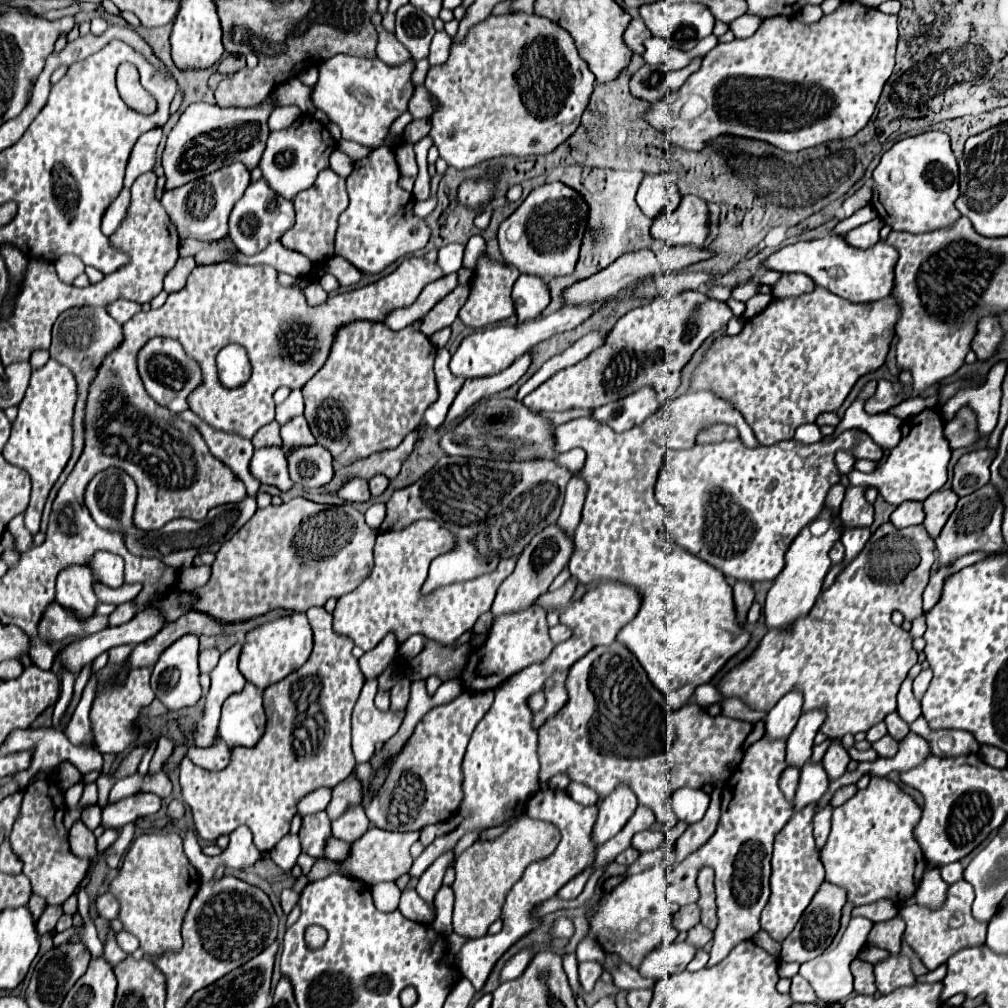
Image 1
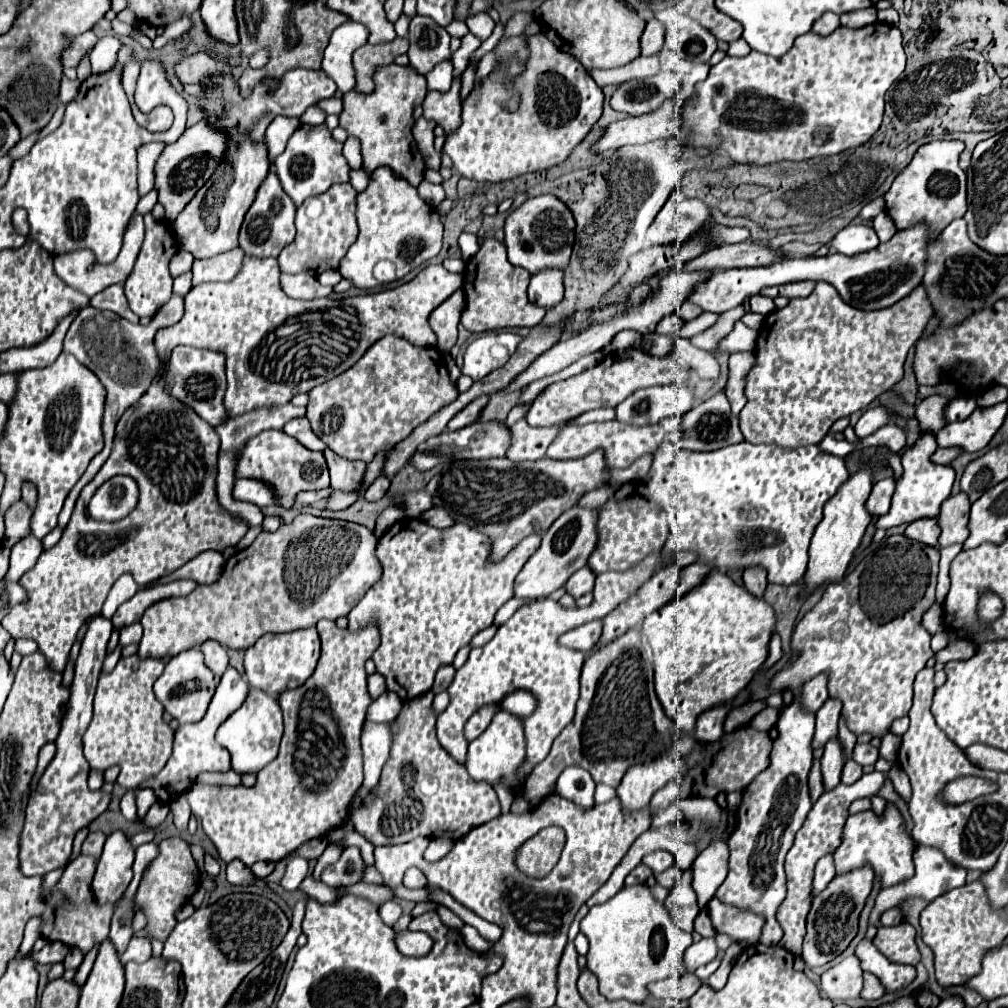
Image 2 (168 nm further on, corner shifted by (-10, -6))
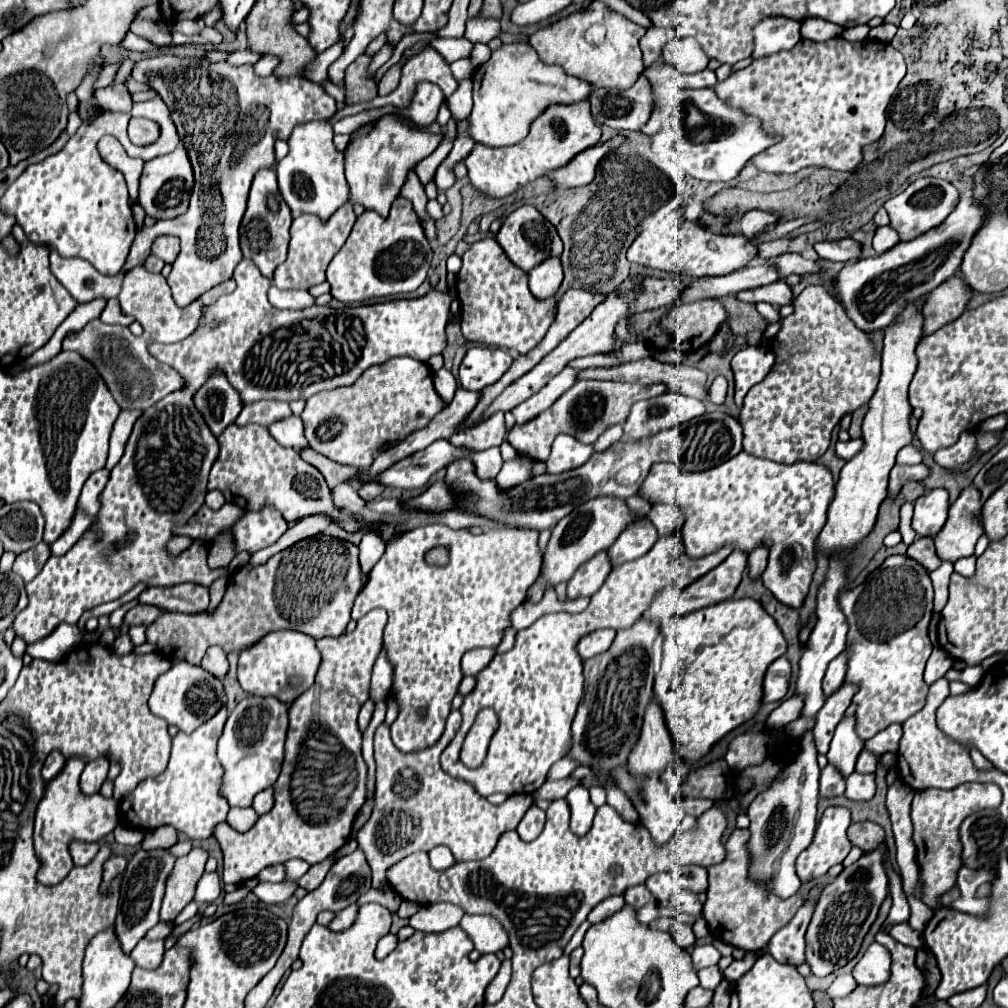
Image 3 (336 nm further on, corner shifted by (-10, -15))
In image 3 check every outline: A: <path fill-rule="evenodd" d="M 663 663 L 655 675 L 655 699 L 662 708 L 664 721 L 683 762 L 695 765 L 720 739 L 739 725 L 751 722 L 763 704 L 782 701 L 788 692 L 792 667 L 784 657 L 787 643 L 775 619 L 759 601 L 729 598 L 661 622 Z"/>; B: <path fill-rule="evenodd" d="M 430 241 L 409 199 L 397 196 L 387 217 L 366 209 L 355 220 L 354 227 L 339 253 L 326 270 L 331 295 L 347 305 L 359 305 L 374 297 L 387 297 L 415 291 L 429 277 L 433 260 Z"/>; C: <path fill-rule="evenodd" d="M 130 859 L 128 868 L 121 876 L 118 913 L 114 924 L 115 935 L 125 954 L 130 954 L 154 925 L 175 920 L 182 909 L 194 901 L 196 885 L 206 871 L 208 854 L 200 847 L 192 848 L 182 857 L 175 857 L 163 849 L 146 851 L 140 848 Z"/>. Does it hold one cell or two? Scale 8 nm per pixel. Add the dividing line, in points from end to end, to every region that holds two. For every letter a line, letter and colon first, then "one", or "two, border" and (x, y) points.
A: two, border (783, 656), (779, 656), (765, 671), (761, 683), (762, 702)
B: one
C: two, border (176, 857), (165, 881), (159, 908), (160, 921)

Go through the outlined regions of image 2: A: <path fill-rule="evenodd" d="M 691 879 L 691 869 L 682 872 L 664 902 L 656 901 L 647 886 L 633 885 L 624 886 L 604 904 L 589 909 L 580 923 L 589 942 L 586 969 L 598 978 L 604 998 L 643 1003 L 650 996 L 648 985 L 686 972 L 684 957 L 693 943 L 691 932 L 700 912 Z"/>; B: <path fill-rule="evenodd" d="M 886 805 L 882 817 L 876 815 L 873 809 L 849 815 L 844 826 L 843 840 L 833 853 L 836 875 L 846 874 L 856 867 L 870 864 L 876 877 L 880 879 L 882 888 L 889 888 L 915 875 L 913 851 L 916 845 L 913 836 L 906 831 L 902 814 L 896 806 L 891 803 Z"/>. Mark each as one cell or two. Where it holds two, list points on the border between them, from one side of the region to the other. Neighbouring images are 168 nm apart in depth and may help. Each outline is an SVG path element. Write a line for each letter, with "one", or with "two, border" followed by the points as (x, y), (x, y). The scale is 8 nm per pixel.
A: two, border (664, 902), (663, 904), (671, 920), (680, 929), (690, 933)
B: one

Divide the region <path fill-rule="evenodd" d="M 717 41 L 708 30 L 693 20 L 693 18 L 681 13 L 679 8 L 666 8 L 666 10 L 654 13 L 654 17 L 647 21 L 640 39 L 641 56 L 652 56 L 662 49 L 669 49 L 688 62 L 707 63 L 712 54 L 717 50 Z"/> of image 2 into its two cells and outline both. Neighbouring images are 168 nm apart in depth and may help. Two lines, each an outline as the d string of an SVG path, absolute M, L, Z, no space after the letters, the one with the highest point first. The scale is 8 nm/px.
M666 8L654 13L666 28L664 49L669 49L688 62L707 63L717 50L717 41L708 30L681 13L679 8Z
M652 17L647 21L640 39L641 56L652 56L664 49L665 25L659 19Z

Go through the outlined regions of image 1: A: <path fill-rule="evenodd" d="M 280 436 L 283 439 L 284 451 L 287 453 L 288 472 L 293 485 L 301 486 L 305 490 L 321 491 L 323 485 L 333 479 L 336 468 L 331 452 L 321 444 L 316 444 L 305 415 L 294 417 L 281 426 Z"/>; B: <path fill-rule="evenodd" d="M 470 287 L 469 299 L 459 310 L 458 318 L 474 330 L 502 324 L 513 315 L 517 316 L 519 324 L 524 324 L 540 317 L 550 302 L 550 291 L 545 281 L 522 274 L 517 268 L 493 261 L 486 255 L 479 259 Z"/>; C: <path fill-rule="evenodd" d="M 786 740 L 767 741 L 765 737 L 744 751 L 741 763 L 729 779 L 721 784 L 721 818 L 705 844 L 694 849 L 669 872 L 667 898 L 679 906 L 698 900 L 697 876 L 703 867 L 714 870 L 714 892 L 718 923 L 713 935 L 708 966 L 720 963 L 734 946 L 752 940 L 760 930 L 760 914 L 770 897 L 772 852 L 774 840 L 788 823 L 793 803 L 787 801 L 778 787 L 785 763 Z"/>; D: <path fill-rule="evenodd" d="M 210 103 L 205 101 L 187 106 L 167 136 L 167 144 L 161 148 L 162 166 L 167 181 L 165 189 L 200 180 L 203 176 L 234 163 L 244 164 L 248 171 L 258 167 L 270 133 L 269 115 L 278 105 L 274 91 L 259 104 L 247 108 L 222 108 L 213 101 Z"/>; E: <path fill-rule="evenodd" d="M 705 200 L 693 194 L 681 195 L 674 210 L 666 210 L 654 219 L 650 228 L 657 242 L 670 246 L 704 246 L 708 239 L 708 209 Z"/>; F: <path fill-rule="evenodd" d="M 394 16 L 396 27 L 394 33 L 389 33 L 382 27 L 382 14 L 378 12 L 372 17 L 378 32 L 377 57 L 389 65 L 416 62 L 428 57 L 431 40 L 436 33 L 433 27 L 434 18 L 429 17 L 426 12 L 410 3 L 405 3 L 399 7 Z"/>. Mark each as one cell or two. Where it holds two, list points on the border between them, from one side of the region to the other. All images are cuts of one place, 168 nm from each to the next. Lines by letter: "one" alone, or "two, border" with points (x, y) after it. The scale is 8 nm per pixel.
A: two, border (315, 443), (294, 448), (287, 454)
B: two, border (520, 273), (514, 281), (511, 290), (515, 314)
C: one
D: one
E: one
F: two, border (394, 32), (396, 39), (409, 52), (413, 60)

